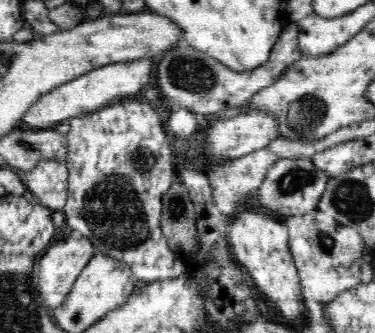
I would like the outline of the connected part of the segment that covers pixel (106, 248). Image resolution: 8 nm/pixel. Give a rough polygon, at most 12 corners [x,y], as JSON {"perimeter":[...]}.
{"perimeter":[[140,101],[69,119],[69,231],[136,281],[186,275],[161,232],[176,180]]}

